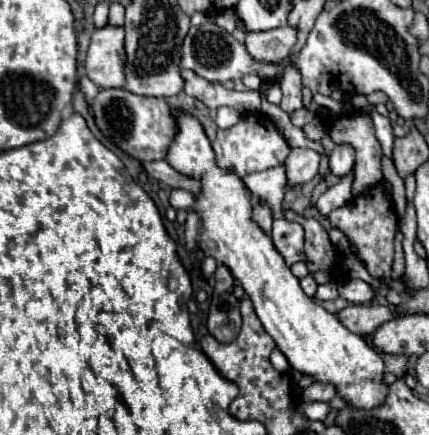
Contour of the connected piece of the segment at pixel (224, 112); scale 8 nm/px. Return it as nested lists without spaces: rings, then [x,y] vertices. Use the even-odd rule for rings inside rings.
[[[219,107],[217,109],[217,117],[215,117],[215,123],[219,129],[229,129],[233,127],[237,121],[241,119],[241,113],[233,107]]]

